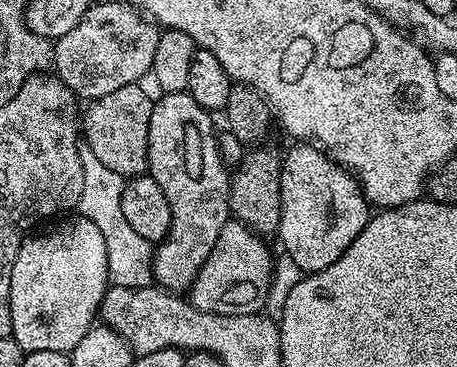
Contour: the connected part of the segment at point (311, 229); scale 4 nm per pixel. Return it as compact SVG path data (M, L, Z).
M298 142L293 146L295 148L284 156L280 164L280 226L276 234L284 246L285 255L292 258L304 274L309 274L327 269L340 258L360 234L360 230L364 230L372 215L372 205L349 168L337 164L313 143Z

